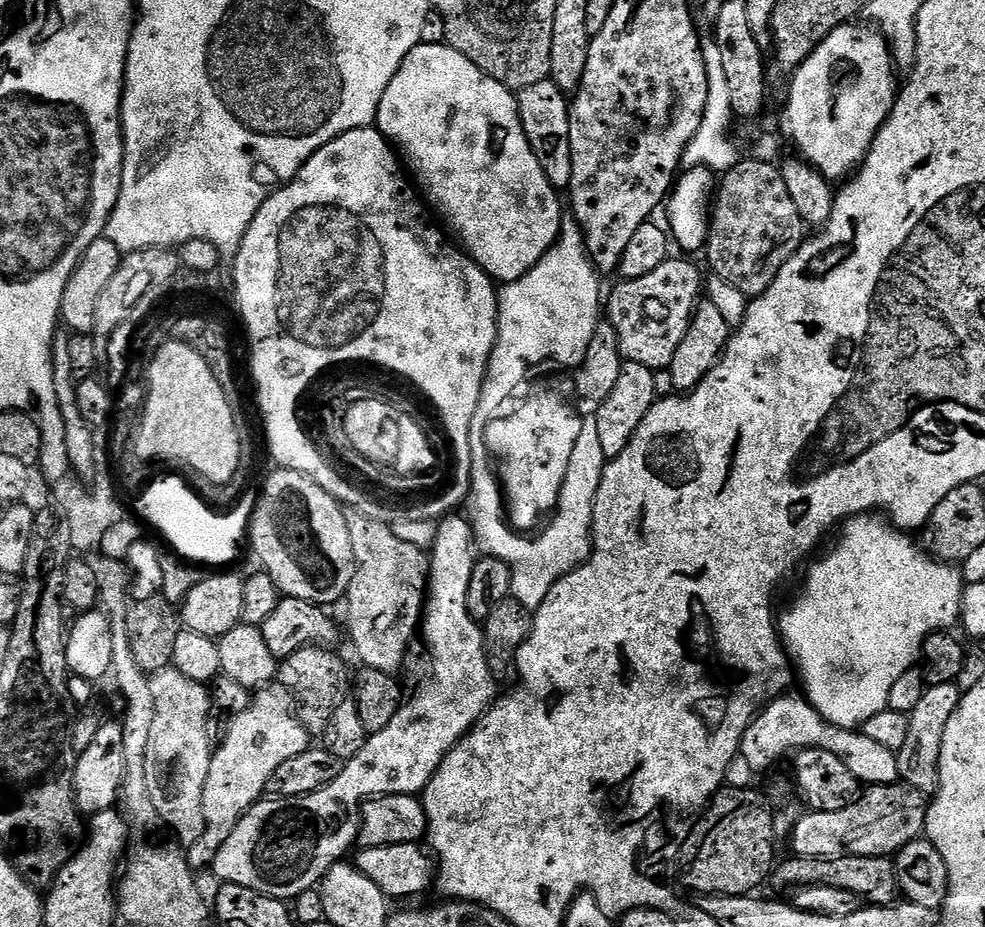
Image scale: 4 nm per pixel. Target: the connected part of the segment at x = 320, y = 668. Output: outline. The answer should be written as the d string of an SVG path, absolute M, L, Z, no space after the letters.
M309 646L298 650L298 654L290 654L278 668L279 683L292 693L296 703L294 711L310 734L323 734L326 726L330 726L334 710L350 696L350 676L348 680L343 662L332 651L328 646Z

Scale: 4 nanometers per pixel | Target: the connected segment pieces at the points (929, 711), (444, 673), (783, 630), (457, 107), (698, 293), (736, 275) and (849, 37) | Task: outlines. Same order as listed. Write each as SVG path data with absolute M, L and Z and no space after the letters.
M943 684L933 688L925 687L918 706L910 713L910 730L906 737L906 746L896 753L900 780L914 790L925 794L935 793L940 785L940 755L942 754L942 734L946 734L946 722L958 710L962 693L958 685Z
M449 514L436 524L436 539L433 540L430 549L430 563L428 566L428 591L426 593L426 603L424 605L424 614L422 617L422 640L424 636L424 644L428 647L428 652L432 655L432 673L424 680L424 685L417 690L416 696L409 695L404 703L400 705L398 714L394 714L393 720L386 725L386 730L378 730L369 735L366 746L362 746L362 750L358 750L358 754L354 754L354 758L343 761L338 778L334 778L334 782L330 782L330 786L322 786L322 790L314 790L314 794L309 796L293 796L291 798L269 798L261 799L252 805L243 816L240 817L238 826L230 834L230 838L226 838L226 842L222 842L222 846L218 850L218 854L214 858L214 862L210 865L210 872L217 876L217 881L226 884L237 884L238 886L246 886L250 890L260 892L263 896L273 896L275 900L285 902L295 901L297 896L301 896L303 892L311 892L323 880L325 874L330 870L332 864L339 864L345 859L344 856L348 852L351 844L357 843L360 835L360 825L362 823L362 805L378 796L416 796L423 793L425 789L431 785L432 776L438 770L440 763L446 758L449 750L461 740L462 737L475 725L488 711L490 705L497 699L496 692L497 677L494 675L490 662L488 661L488 651L484 645L484 629L470 614L470 610L466 606L466 586L470 586L470 574L474 570L478 559L478 545L476 536L472 532L471 520L460 514Z
M865 514L851 517L839 529L839 532L840 541L821 560L813 559L807 565L807 568L809 568L808 573L804 576L804 589L797 594L796 601L784 613L782 611L779 613L778 631L784 651L798 673L798 680L804 683L802 692L809 703L816 708L822 718L828 720L834 726L856 730L870 718L874 718L874 714L878 714L883 708L888 707L890 686L894 686L894 682L898 682L898 678L902 678L902 674L906 674L906 670L917 667L918 661L922 656L924 639L932 632L942 632L951 629L953 627L951 624L955 625L959 621L960 603L964 597L966 585L959 567L946 564L943 560L937 560L935 556L925 551L917 541L916 545L908 537L911 535L907 531L893 526L887 519L881 518L879 515Z
M419 43L414 50L410 50L410 54L406 54L398 74L394 74L390 86L386 86L386 94L382 94L382 102L378 106L375 127L379 128L380 133L388 139L388 143L394 146L395 151L402 157L407 171L411 173L414 180L414 175L416 175L417 181L415 180L415 183L418 185L423 199L430 205L430 208L430 203L432 203L433 209L431 208L431 211L437 217L440 215L452 227L453 233L451 232L451 235L459 241L463 251L467 252L468 257L486 275L491 276L493 281L506 285L518 278L522 278L554 246L554 242L560 236L560 225L562 223L560 200L556 197L559 195L557 189L553 188L552 183L546 178L538 158L534 158L534 150L526 138L524 127L520 121L520 105L517 97L514 95L513 89L502 86L502 82L494 82L494 78L490 78L482 70L478 70L478 66L474 66L474 62L470 62L470 58L458 54L458 50L449 48L447 43Z
M666 259L660 266L655 267L650 274L633 280L621 279L617 288L606 296L606 320L612 324L618 336L618 346L621 357L627 362L638 362L650 369L667 369L674 358L674 350L686 336L686 330L692 321L692 313L702 299L702 277L700 272L691 264L691 259Z
M744 158L728 172L723 173L714 196L714 207L708 222L708 243L706 257L711 275L730 283L747 298L761 296L778 278L778 270L790 262L790 258L798 251L806 239L806 226L802 218L798 218L798 210L786 190L786 182L782 182L782 174L775 163Z
M849 22L843 24L840 28L836 28L826 37L817 48L812 51L810 58L806 58L806 62L802 62L795 72L791 73L790 80L792 85L788 88L788 101L784 104L784 132L792 139L792 144L796 148L800 148L799 155L819 175L823 176L829 182L843 181L845 178L851 177L856 169L860 167L864 156L870 150L870 146L874 142L874 138L878 134L878 130L886 122L886 118L892 112L892 108L896 105L896 97L898 95L898 80L896 84L896 72L894 61L892 59L892 49L888 47L888 41L875 27L867 26L863 28L860 22Z

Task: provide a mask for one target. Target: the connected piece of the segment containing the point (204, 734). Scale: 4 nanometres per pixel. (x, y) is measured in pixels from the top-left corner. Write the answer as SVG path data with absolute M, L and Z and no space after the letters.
M169 666L151 677L154 688L154 722L150 726L150 738L146 738L146 786L150 790L150 802L164 820L164 826L181 845L196 844L206 830L204 813L204 783L210 774L210 762L214 740L208 737L208 715L213 715L212 697L203 683L180 673Z

